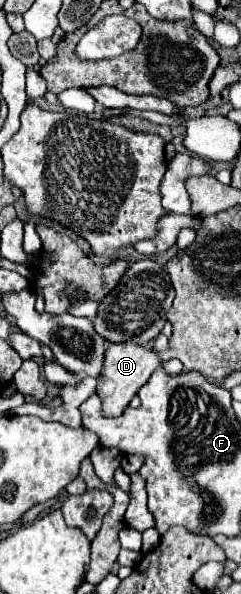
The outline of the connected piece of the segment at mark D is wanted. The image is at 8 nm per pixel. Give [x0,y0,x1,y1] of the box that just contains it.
[97,342,163,416]

